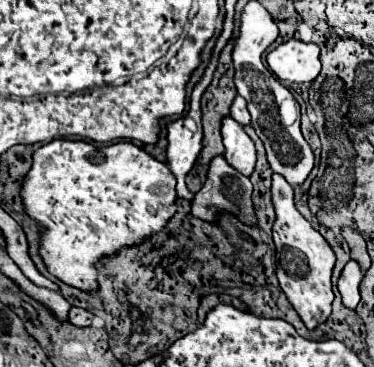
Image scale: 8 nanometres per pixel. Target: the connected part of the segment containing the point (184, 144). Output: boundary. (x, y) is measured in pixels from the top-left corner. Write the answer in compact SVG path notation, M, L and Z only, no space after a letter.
M183 118L175 120L167 126L167 160L169 160L169 168L171 172L183 180L183 176L187 176L203 148L201 140L203 140L203 132L191 132L183 126Z

